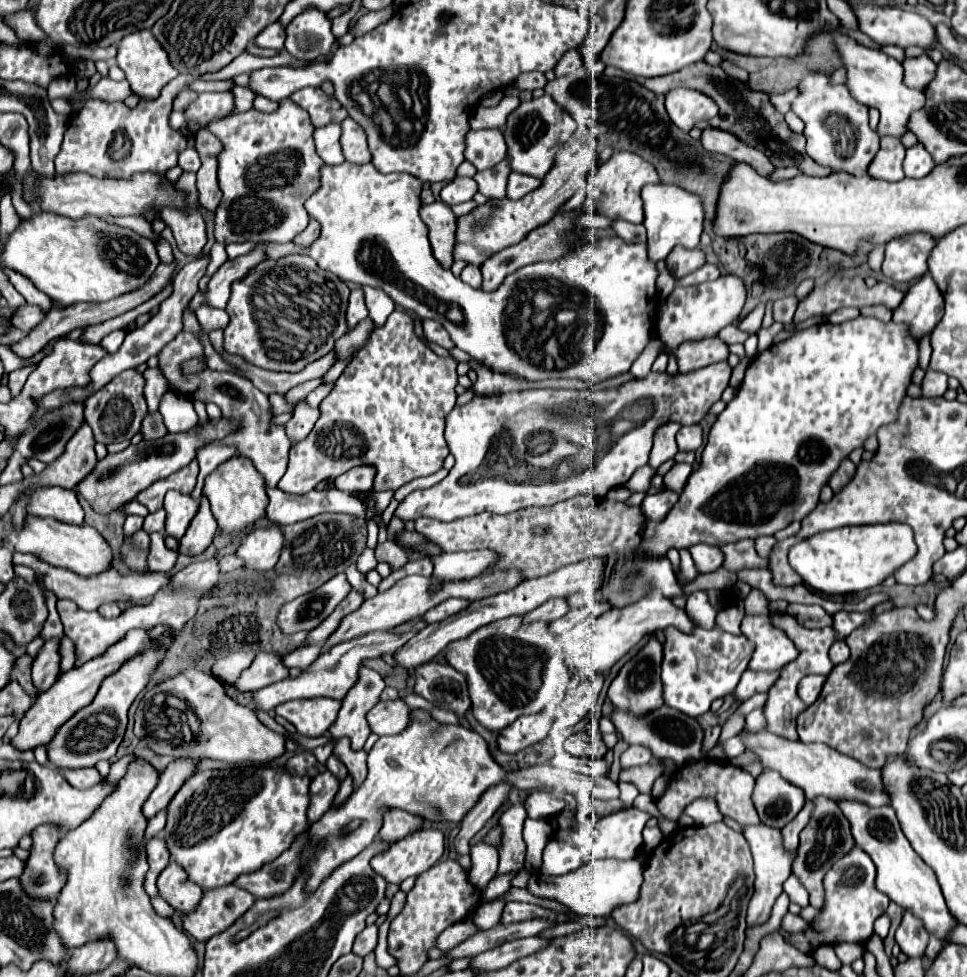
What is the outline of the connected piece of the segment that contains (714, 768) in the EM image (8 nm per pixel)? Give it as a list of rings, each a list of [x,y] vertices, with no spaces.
[[[707,758],[707,768],[705,768],[705,760],[703,762],[695,762],[695,766],[681,766],[671,782],[667,784],[667,788],[663,790],[663,794],[655,800],[657,808],[661,810],[663,816],[677,820],[683,812],[683,808],[693,802],[697,796],[713,796],[719,804],[719,810],[723,810],[723,814],[727,814],[729,818],[733,818],[739,824],[759,824],[759,816],[755,812],[755,806],[751,802],[751,792],[755,786],[755,778],[739,768],[739,766],[731,766],[731,762],[719,762],[719,760],[709,760]]]

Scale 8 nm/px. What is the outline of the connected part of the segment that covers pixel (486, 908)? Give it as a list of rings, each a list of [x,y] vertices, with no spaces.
[[[494,899],[493,902],[487,902],[487,904],[481,904],[473,916],[473,924],[479,928],[479,930],[487,930],[491,926],[495,926],[499,922],[499,916],[501,916],[501,910],[505,906],[503,899]]]

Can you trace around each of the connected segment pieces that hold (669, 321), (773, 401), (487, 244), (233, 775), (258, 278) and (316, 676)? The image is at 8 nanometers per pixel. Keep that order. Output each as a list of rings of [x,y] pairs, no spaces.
[[[723,274],[713,282],[703,282],[699,286],[675,286],[675,290],[665,298],[657,316],[657,338],[675,352],[687,340],[703,340],[717,336],[721,328],[733,324],[745,304],[745,284],[735,274]]]
[[[859,316],[855,320],[843,322],[843,324],[835,324],[831,326],[829,322],[811,326],[799,334],[795,334],[793,338],[775,344],[771,348],[767,348],[761,356],[757,356],[743,378],[743,384],[737,392],[737,396],[727,404],[727,408],[717,416],[715,424],[711,426],[709,432],[709,442],[703,450],[703,458],[701,458],[701,468],[697,468],[691,478],[689,484],[683,488],[677,504],[669,510],[669,514],[665,516],[663,522],[657,524],[655,534],[649,538],[643,538],[641,544],[635,548],[639,550],[639,554],[667,554],[669,548],[689,548],[695,544],[711,544],[711,546],[723,546],[729,542],[737,542],[743,538],[759,538],[759,536],[773,536],[777,530],[785,528],[787,524],[791,524],[793,520],[803,520],[815,506],[817,506],[817,498],[819,498],[819,490],[827,484],[829,476],[837,470],[839,462],[843,458],[847,458],[851,454],[851,450],[863,446],[863,442],[875,434],[879,430],[879,426],[891,424],[897,418],[897,408],[901,404],[901,400],[905,398],[905,390],[911,382],[911,374],[913,370],[919,366],[919,344],[909,336],[907,326],[897,326],[895,322],[881,322],[877,318],[867,318],[867,316]]]
[[[589,148],[587,152],[581,152],[581,156],[557,156],[555,166],[551,168],[551,174],[545,176],[543,184],[533,190],[533,194],[527,194],[521,200],[489,200],[487,204],[479,206],[467,216],[461,216],[457,220],[457,244],[453,250],[455,260],[465,260],[469,264],[481,266],[489,256],[495,252],[517,244],[525,238],[527,232],[539,228],[541,224],[547,224],[561,204],[565,204],[577,190],[585,188],[591,168],[597,162],[597,154]]]
[[[239,764],[221,770],[199,770],[181,786],[181,790],[169,802],[167,826],[163,828],[161,836],[167,842],[173,860],[187,872],[191,882],[195,882],[203,890],[233,884],[241,874],[251,874],[279,858],[285,850],[289,850],[297,836],[309,830],[309,784],[309,776],[293,776],[285,768],[273,766]]]
[[[291,254],[261,262],[243,280],[232,284],[225,308],[231,320],[223,330],[223,350],[265,370],[301,372],[309,362],[331,352],[335,342],[347,334],[347,300],[347,284],[321,270],[309,256]]]
[[[371,632],[347,642],[341,642],[329,650],[325,650],[307,670],[303,670],[303,674],[299,678],[285,678],[281,682],[275,682],[263,690],[255,692],[253,698],[253,706],[261,708],[265,712],[273,710],[275,706],[279,706],[281,702],[287,700],[297,700],[297,698],[317,698],[317,696],[327,696],[327,698],[337,698],[343,700],[347,690],[351,690],[351,686],[355,686],[357,678],[359,678],[359,666],[363,664],[365,658],[377,658],[383,656],[385,652],[393,654],[397,648],[401,648],[409,638],[413,636],[413,632],[407,634],[393,634],[393,632]]]

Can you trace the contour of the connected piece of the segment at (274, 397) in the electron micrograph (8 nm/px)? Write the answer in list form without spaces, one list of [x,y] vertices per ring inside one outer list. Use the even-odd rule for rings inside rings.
[[[273,392],[273,394],[269,394],[269,400],[271,400],[271,406],[273,406],[273,414],[293,412],[293,408],[295,408],[295,404],[291,404],[291,402],[285,400],[285,394]]]

